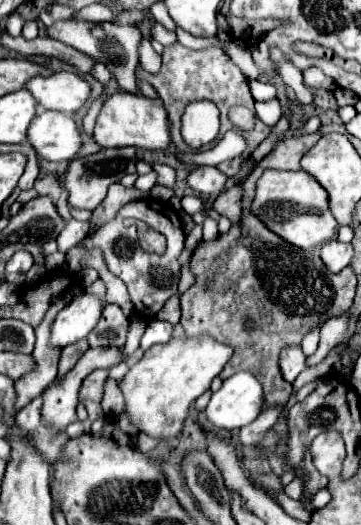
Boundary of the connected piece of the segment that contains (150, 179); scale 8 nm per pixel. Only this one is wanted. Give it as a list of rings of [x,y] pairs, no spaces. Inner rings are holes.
[[[150,171],[146,175],[140,175],[136,181],[136,189],[140,189],[142,193],[150,193],[150,189],[156,185],[156,173]]]

